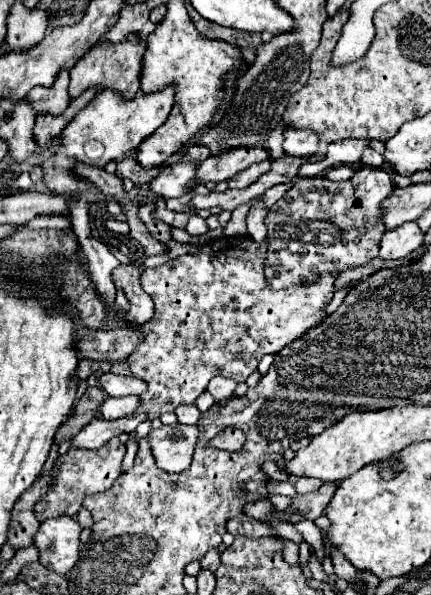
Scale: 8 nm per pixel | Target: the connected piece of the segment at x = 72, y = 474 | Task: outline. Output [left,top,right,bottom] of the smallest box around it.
[34,437,126,521]

